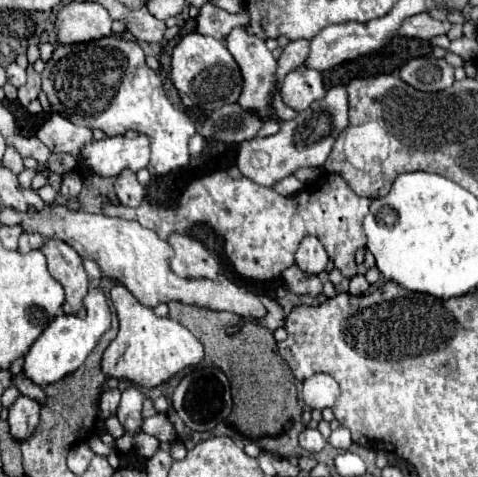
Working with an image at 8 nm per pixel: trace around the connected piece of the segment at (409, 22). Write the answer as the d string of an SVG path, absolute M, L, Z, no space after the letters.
M421 13L421 15L413 15L409 19L405 19L405 23L401 23L399 27L399 35L403 37L415 37L415 39L433 39L437 35L443 35L451 29L451 23L441 23L435 21L433 17L429 17L429 13Z

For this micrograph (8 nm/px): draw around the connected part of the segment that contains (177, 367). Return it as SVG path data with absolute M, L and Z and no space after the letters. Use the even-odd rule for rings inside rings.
M123 285L111 289L111 301L119 317L119 333L103 353L103 375L113 379L127 379L139 387L159 387L175 377L179 371L203 361L203 345L177 321L157 317L149 307L141 305Z

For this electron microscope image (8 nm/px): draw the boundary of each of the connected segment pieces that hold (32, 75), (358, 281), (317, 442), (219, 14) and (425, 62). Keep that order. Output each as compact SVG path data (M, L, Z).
M29 65L29 67L27 67L27 83L19 89L17 101L19 101L23 107L27 107L33 99L37 99L39 91L41 91L41 77L39 77L39 75L35 73L35 69Z
M355 275L351 279L351 285L349 285L349 293L351 295L361 295L361 293L367 293L369 291L369 283L365 279L365 275Z
M305 429L299 435L299 445L311 453L319 453L327 445L327 439L317 429Z
M205 3L199 9L197 31L201 35L211 35L215 39L221 39L221 37L229 35L231 29L243 27L247 21L249 21L249 17L245 11L239 11L237 15L233 15L229 11L221 11L221 7L213 7L213 3Z
M415 57L401 67L401 79L419 91L443 91L451 87L455 69L437 57Z

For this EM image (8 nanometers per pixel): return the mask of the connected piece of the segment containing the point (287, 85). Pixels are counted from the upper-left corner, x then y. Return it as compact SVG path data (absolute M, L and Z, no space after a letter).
M303 65L297 67L295 71L291 71L283 79L279 91L281 91L283 103L293 107L295 111L303 111L313 101L323 99L323 95L325 95L321 73L313 71L313 69L305 69Z

